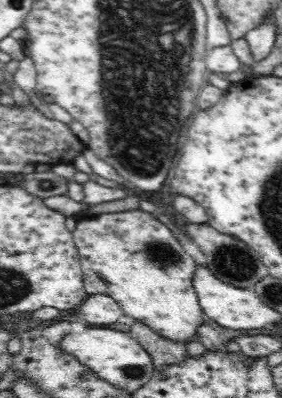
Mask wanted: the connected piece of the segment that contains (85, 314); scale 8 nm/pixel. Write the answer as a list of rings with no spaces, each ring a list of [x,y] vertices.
[[[106,294],[88,295],[80,305],[80,316],[84,319],[82,322],[87,325],[110,325],[125,314],[117,301]]]

